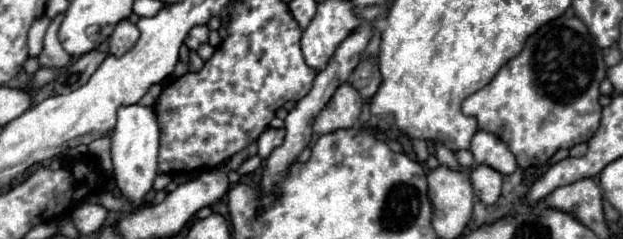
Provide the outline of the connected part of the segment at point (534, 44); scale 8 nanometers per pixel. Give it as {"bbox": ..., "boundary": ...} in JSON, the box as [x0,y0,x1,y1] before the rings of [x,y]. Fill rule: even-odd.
{"bbox":[461,17,607,169],"boundary":[[[559,17],[529,35],[523,51],[509,59],[491,83],[461,103],[461,111],[477,119],[477,127],[499,135],[523,169],[537,167],[559,149],[589,141],[601,119],[599,83],[607,65],[583,21]]]}

